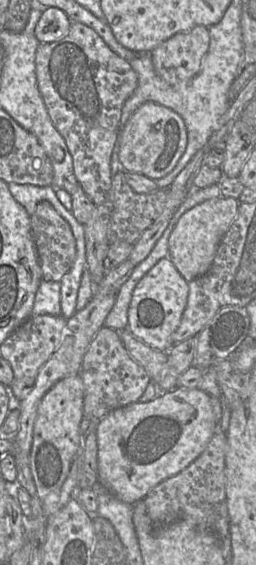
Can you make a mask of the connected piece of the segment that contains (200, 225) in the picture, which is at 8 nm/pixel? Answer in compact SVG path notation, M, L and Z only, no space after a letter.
M223 196L209 199L186 211L178 220L169 238L168 258L187 282L210 269L222 238L237 216L239 203L237 199Z

